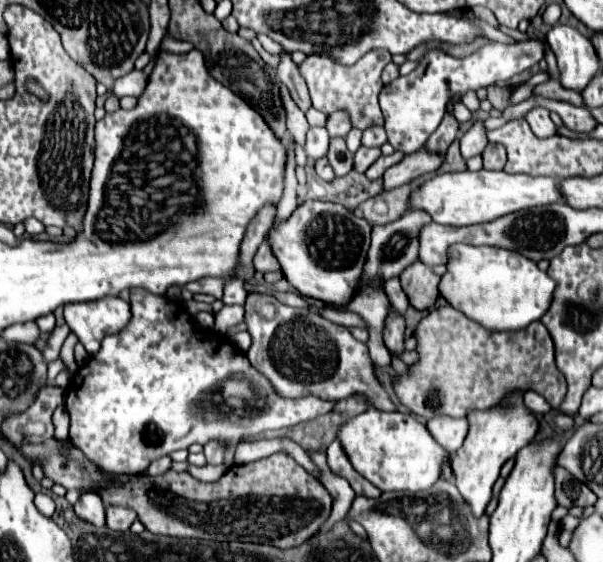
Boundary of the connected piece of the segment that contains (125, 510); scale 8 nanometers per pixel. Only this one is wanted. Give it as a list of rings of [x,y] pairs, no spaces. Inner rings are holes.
[[[117,505],[107,507],[107,527],[109,529],[127,531],[135,519],[137,519],[137,513],[129,507],[117,507]]]

